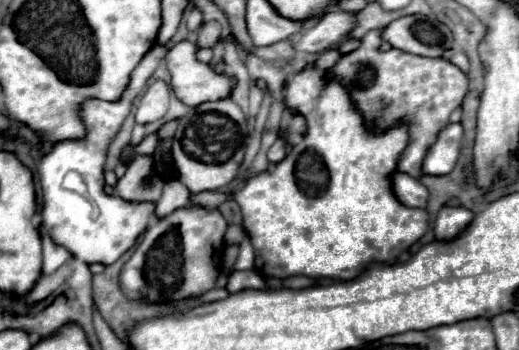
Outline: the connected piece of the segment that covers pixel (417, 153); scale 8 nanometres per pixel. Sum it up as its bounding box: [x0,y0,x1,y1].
[326,46,468,178]

